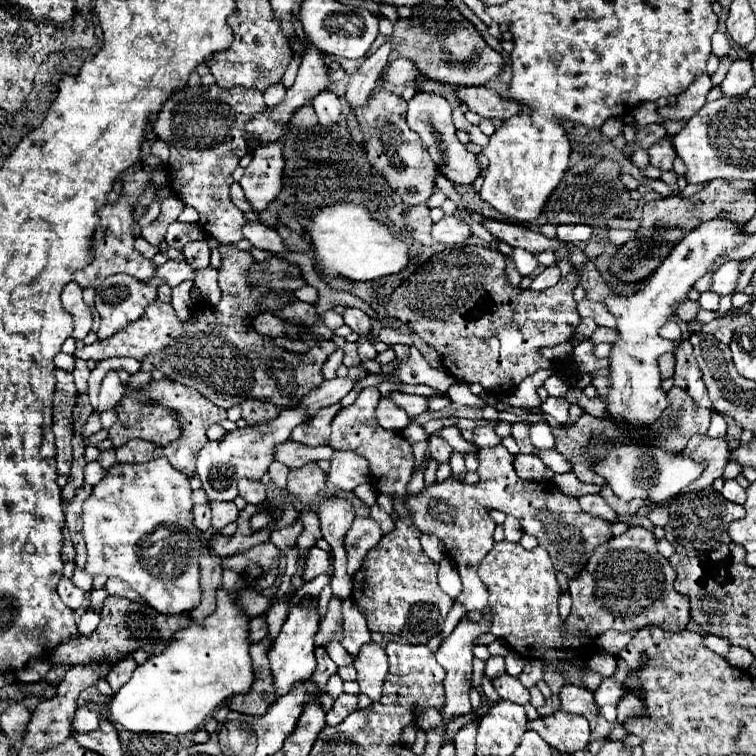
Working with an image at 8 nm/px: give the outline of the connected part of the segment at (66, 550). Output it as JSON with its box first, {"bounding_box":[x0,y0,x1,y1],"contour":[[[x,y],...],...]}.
{"bounding_box":[63,529,75,563],"contour":[[[63,529],[63,535],[65,535],[65,543],[63,543],[63,563],[73,563],[75,561],[75,549],[73,549],[69,531]]]}

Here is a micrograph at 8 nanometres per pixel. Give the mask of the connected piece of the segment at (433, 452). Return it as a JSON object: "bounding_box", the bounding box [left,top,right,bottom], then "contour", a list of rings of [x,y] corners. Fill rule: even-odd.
{"bounding_box":[429,435,453,463],"contour":[[[429,435],[429,455],[431,455],[431,459],[435,459],[437,463],[449,463],[451,451],[453,449],[447,441],[443,441],[437,435]]]}

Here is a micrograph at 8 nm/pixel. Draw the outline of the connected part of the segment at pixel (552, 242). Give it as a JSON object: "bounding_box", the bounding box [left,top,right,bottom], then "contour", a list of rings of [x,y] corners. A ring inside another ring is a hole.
{"bounding_box":[485,219,567,255],"contour":[[[485,219],[485,227],[499,241],[503,241],[511,247],[521,247],[521,249],[525,249],[533,255],[543,253],[543,251],[557,253],[561,249],[567,249],[567,243],[561,243],[559,239],[547,239],[545,235],[541,235],[539,231],[533,231],[529,227],[503,223],[503,221],[493,221],[493,219]]]}

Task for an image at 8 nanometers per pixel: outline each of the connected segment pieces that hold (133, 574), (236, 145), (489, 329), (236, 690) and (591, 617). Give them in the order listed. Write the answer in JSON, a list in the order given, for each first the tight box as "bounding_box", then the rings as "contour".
[{"bounding_box":[83,457,201,615],"contour":[[[167,457],[147,463],[119,463],[107,471],[107,477],[95,485],[89,499],[83,503],[83,537],[87,543],[85,569],[91,575],[115,575],[131,583],[147,603],[159,613],[177,615],[195,609],[201,601],[201,531],[193,525],[193,501],[187,475],[177,471]]]},{"bounding_box":[153,85,267,243],"contour":[[[185,85],[165,101],[157,121],[153,123],[153,133],[157,135],[157,139],[165,141],[171,151],[167,165],[171,173],[173,193],[185,205],[195,207],[199,211],[201,229],[223,243],[243,239],[241,227],[245,225],[245,217],[231,203],[229,197],[229,187],[233,183],[231,173],[237,169],[239,159],[247,155],[245,123],[255,113],[265,109],[267,105],[259,89],[221,89],[217,85]]]},{"bounding_box":[385,245,581,395],"contour":[[[467,245],[445,249],[419,265],[395,289],[385,309],[435,347],[455,379],[481,383],[489,393],[503,395],[515,391],[537,369],[557,367],[539,355],[539,349],[571,339],[581,319],[573,299],[577,285],[579,273],[573,271],[545,291],[513,289],[505,277],[503,253]]]},{"bounding_box":[73,563,263,735],"contour":[[[251,563],[243,573],[243,585],[239,585],[231,591],[225,587],[219,587],[217,589],[217,607],[211,615],[205,617],[203,623],[191,621],[185,629],[179,629],[179,633],[175,633],[175,637],[171,639],[171,643],[167,645],[167,649],[163,653],[149,657],[143,665],[139,665],[133,671],[131,681],[125,683],[117,691],[117,695],[109,703],[109,707],[95,705],[95,703],[89,703],[85,707],[77,707],[77,713],[73,719],[73,731],[75,733],[95,731],[99,727],[99,717],[107,717],[105,711],[109,711],[111,719],[115,719],[127,731],[181,735],[181,733],[201,729],[207,715],[213,713],[221,703],[229,701],[233,695],[249,693],[249,689],[253,685],[253,665],[251,665],[251,655],[249,655],[249,645],[251,645],[251,641],[249,641],[249,615],[239,605],[237,595],[245,589],[253,589],[255,579],[259,579],[261,575],[263,575],[263,567]]]},{"bounding_box":[465,527,689,717],"contour":[[[629,527],[629,531],[621,537],[613,537],[599,545],[583,571],[569,579],[573,607],[567,621],[561,621],[557,611],[559,583],[555,579],[549,553],[543,547],[527,551],[517,543],[495,543],[495,547],[479,563],[477,575],[489,589],[489,603],[483,611],[467,613],[465,619],[479,623],[483,615],[489,613],[489,631],[497,639],[503,639],[523,659],[537,659],[543,663],[543,679],[551,687],[553,697],[537,709],[541,717],[559,709],[559,689],[571,683],[559,671],[561,663],[571,663],[581,669],[581,685],[585,689],[595,691],[599,687],[603,677],[587,667],[587,659],[593,655],[593,641],[605,631],[615,629],[619,633],[631,633],[645,625],[655,625],[665,631],[679,633],[689,623],[689,599],[673,589],[675,571],[657,551],[653,533],[643,527]]]}]

